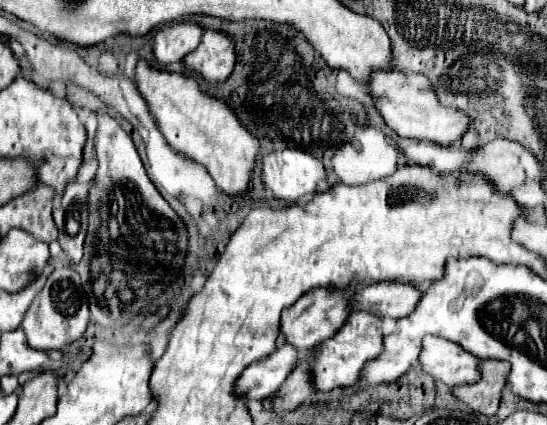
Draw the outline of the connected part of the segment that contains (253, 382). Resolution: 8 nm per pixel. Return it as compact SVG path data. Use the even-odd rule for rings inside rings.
M291 345L277 347L267 359L259 363L251 363L235 381L235 393L243 395L243 399L265 399L271 397L281 383L287 379L291 369L295 367L299 353Z

